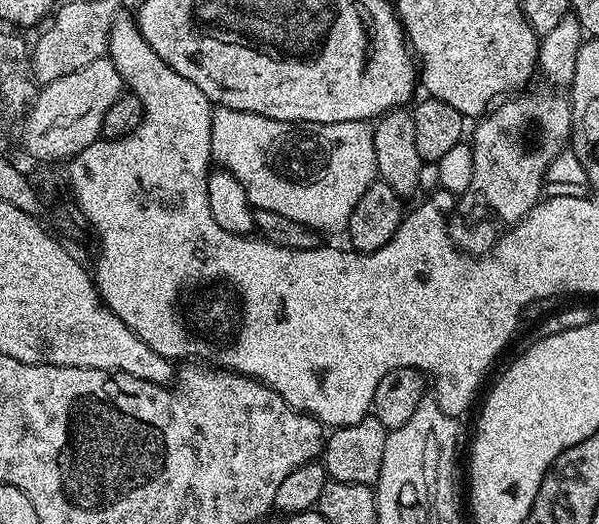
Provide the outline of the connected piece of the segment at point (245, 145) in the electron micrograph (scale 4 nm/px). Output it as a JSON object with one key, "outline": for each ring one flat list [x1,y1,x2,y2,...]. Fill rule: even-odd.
{"outline":[[221,107,214,109,212,119,212,143,210,144,209,156,218,160,217,164,221,168,228,169,244,187,248,195,250,205,254,209,267,209,276,211,279,215,284,215,288,219,296,219,296,223,304,223,308,227,318,230,323,235,329,235,333,229,345,230,350,221,352,211,356,211,356,203,360,203,360,195,368,191,368,187,378,177,378,164,376,163,376,151,374,150,374,131,367,122,349,121,348,123,324,123,323,125,307,125,305,123,295,124,292,121,277,121,268,119,259,113,241,113,235,109,224,109]]}

